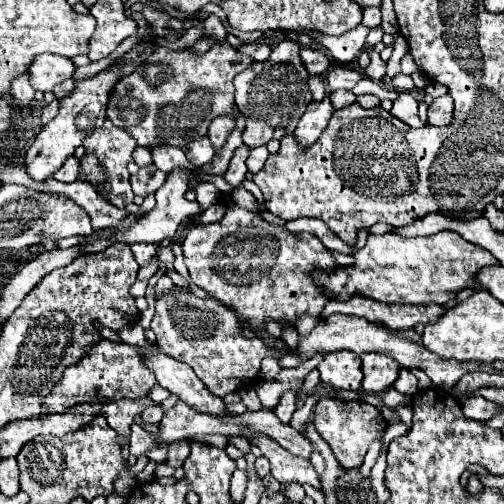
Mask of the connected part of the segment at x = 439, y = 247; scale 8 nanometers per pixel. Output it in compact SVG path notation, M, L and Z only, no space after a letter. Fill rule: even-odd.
M439 231L435 235L413 237L413 239L399 237L397 233L385 233L385 235L369 233L367 245L363 249L355 249L353 257L355 257L355 265L337 267L331 273L319 271L319 269L313 273L315 285L319 285L329 299L349 301L357 293L357 295L363 295L363 297L369 297L369 299L381 301L381 303L415 303L415 305L419 305L419 303L447 303L463 287L477 287L473 277L481 267L497 265L495 257L489 251L465 241L463 237L459 237L459 233L453 233L453 231Z

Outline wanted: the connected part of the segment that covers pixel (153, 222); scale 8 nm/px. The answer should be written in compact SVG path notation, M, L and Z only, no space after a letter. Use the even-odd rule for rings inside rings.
M179 167L179 169L171 171L169 177L167 177L167 181L155 193L157 205L155 205L153 211L149 211L145 217L141 217L135 225L119 231L113 239L97 239L95 243L87 245L87 253L99 253L107 245L111 245L111 243L127 243L127 245L131 245L131 243L159 243L165 237L173 237L175 231L177 231L177 227L185 219L189 219L189 217L193 217L193 215L197 215L201 211L201 205L197 201L187 201L185 199L185 193L189 189L189 185L187 185L187 173L191 173L187 167Z

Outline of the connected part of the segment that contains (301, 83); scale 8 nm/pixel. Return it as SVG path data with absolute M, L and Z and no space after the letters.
M281 41L267 61L255 63L235 77L235 103L247 119L243 129L245 145L267 145L271 139L281 139L297 127L299 117L311 101L307 79L309 75L299 59L299 43L293 41Z

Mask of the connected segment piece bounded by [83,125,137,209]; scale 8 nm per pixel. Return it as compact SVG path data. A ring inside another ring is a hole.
M103 125L99 129L95 129L85 141L83 141L83 147L85 147L85 153L87 155L95 155L103 167L103 173L107 177L107 181L103 181L101 187L101 193L105 195L107 201L111 201L115 207L119 209L125 209L127 203L131 203L135 199L135 195L131 193L131 185L129 185L129 171L127 171L127 163L131 161L131 153L135 151L137 143L135 139L125 131L125 129L119 129L115 125Z

